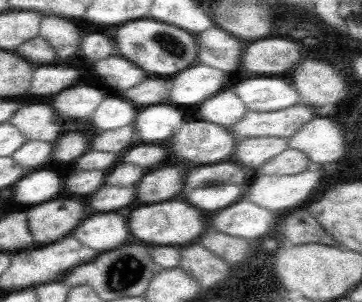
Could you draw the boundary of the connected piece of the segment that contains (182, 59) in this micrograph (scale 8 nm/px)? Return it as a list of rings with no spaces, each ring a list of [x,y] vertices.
[[[134,20],[120,26],[112,42],[117,56],[134,63],[148,76],[176,74],[190,68],[194,65],[194,60],[197,60],[195,34],[181,30],[179,27],[169,26],[167,23],[154,22],[154,20]]]

